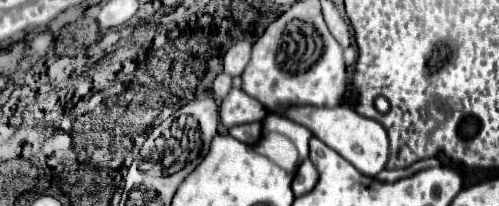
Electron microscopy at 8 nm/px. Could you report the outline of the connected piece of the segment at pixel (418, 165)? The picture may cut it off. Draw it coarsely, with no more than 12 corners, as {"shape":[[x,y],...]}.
{"shape":[[422,159],[404,169],[384,169],[378,181],[394,183],[422,169],[440,165],[438,159]]}

